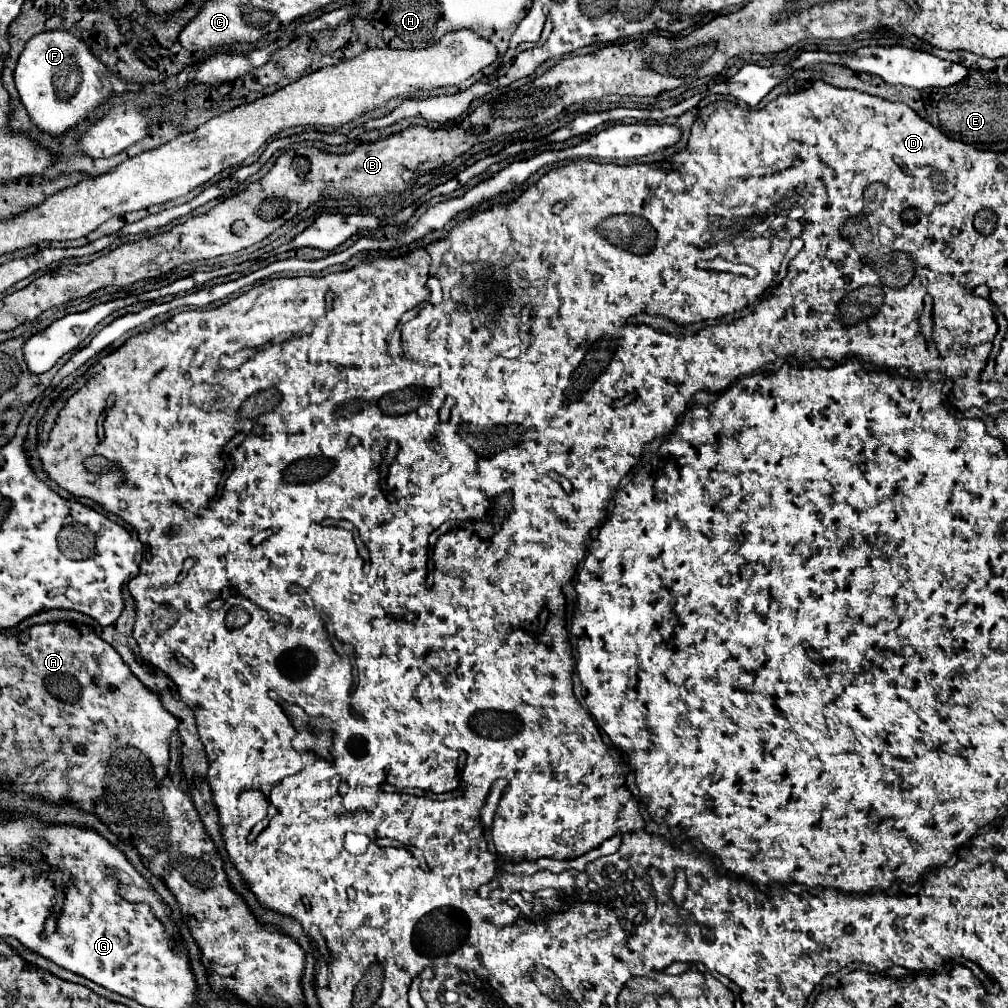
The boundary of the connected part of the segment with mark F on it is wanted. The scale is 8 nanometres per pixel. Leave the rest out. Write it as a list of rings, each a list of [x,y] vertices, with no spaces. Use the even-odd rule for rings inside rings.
[[[63,30],[43,32],[27,42],[15,68],[15,84],[31,122],[51,136],[83,124],[97,106],[113,96],[111,72],[77,36]]]

